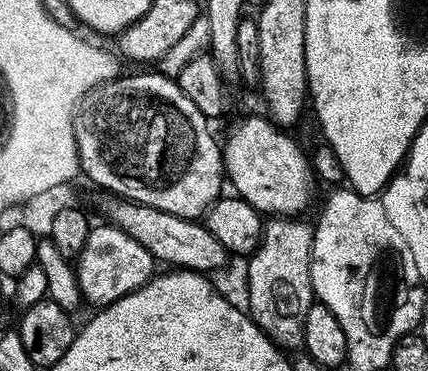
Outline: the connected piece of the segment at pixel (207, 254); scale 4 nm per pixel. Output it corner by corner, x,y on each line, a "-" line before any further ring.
107,197
106,214
109,225
120,228
132,236
132,240
140,240
144,248
159,263
167,262
170,268
181,268
183,270
197,270
199,272
211,272
218,270
228,259
228,252
216,236
207,230
201,221
184,219
180,216
170,215
161,211
160,208
145,206
143,203
132,202
124,197

